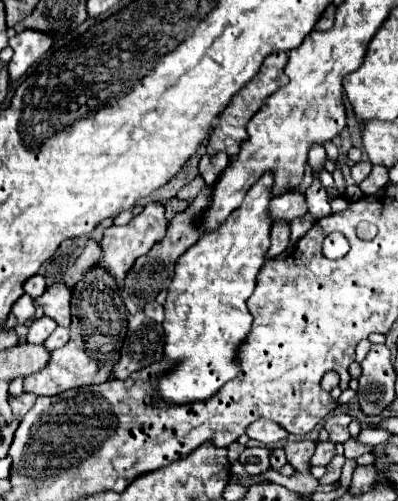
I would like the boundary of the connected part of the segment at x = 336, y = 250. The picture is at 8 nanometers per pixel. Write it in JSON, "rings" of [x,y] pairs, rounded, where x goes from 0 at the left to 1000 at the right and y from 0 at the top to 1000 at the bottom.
{"rings":[[[839,463],[819,471],[812,481],[809,503],[824,517],[854,517],[879,499],[872,475],[854,463]]]}

